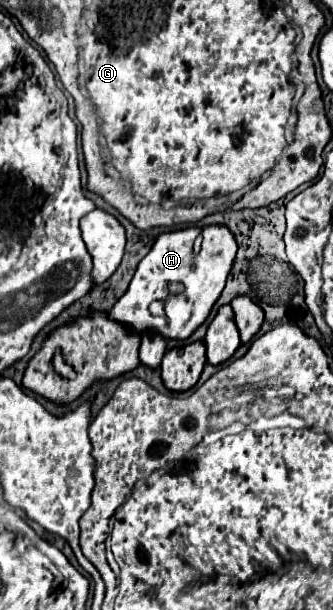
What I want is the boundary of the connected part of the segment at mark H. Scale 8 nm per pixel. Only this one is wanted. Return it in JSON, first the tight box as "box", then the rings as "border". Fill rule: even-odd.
{"box":[108,226,236,340],"border":[[[206,226],[206,228],[184,228],[174,232],[164,232],[156,238],[152,250],[142,258],[138,270],[126,290],[126,294],[114,304],[108,312],[114,322],[120,322],[130,332],[154,332],[164,340],[186,340],[192,332],[208,318],[214,302],[220,298],[224,290],[224,282],[232,268],[236,256],[236,242],[232,232],[226,226]],[[202,236],[202,250],[198,256],[192,252],[194,240]],[[180,282],[184,290],[180,294],[172,294],[170,286]],[[154,300],[166,302],[164,316],[152,316],[148,312],[148,304]]]}

